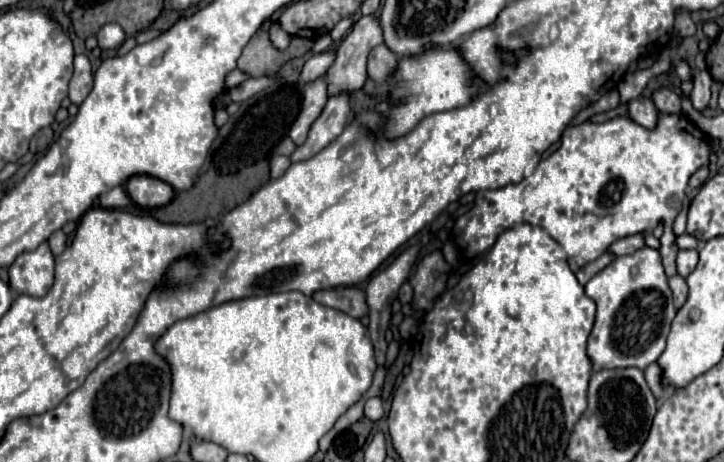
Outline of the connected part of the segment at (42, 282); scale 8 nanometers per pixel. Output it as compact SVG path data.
M42 242L32 252L22 252L8 272L10 286L18 294L28 294L34 298L44 296L54 284L54 256L48 242Z

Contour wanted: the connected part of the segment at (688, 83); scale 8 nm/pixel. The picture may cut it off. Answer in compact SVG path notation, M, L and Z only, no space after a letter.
M680 60L680 62L676 64L674 74L676 74L678 80L680 80L680 88L690 92L690 90L692 90L692 68L690 68L690 64L688 64L686 60Z

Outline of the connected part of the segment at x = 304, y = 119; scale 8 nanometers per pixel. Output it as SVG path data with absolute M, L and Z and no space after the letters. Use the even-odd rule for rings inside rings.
M322 78L304 86L302 110L290 128L290 138L294 140L294 144L300 146L306 140L306 134L308 134L312 122L320 116L322 108L326 106L326 100L328 100L328 94L326 94L326 84Z

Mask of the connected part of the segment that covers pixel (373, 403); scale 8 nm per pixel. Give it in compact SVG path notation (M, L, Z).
M368 398L366 404L364 404L364 416L370 418L370 420L378 420L382 416L382 400L380 398Z

